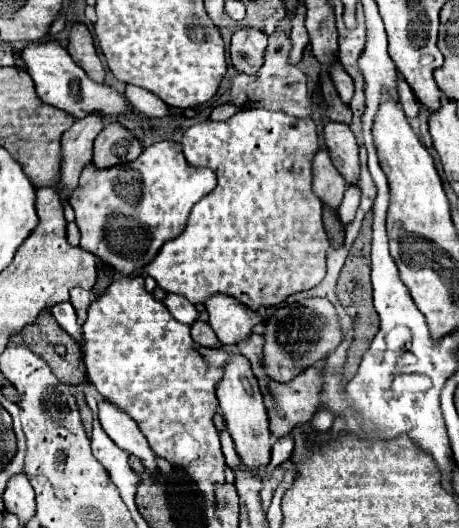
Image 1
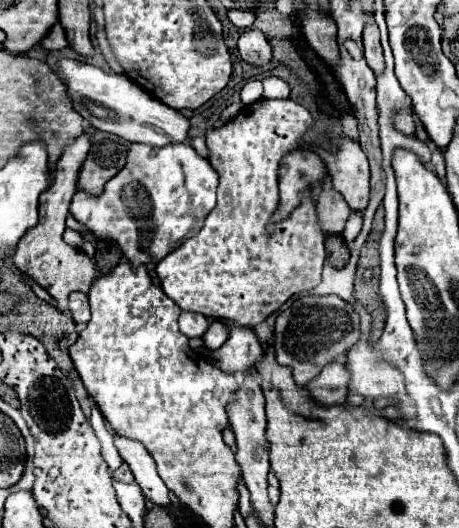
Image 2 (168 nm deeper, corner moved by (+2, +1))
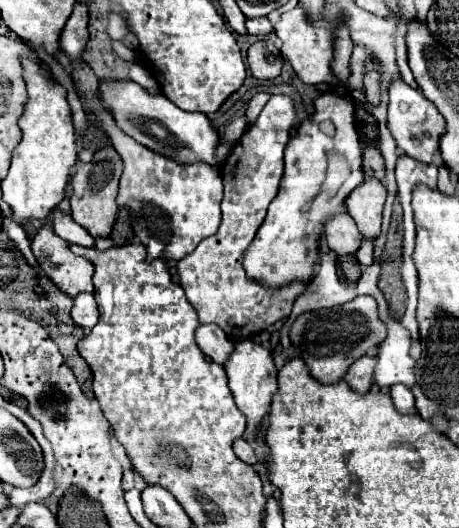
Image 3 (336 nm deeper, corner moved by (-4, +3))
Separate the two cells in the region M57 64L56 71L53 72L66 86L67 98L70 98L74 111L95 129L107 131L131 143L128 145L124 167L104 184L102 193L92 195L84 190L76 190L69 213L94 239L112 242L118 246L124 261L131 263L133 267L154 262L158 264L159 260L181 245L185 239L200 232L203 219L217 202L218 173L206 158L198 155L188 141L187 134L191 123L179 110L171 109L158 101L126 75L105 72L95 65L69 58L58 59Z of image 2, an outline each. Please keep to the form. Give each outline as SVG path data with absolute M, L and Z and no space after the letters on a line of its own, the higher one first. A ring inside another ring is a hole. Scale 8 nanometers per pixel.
M58 59L57 64L56 71L53 72L66 86L71 107L95 129L107 131L130 143L157 147L188 141L187 134L191 125L189 118L152 97L128 76L105 72L102 68L81 60Z
M190 141L170 143L157 147L148 144L131 143L124 167L106 184L102 193L92 195L84 190L76 190L69 213L85 227L94 239L112 242L123 253L124 261L133 267L156 263L166 257L174 248L200 232L203 219L217 202L219 175L208 160L198 155Z

